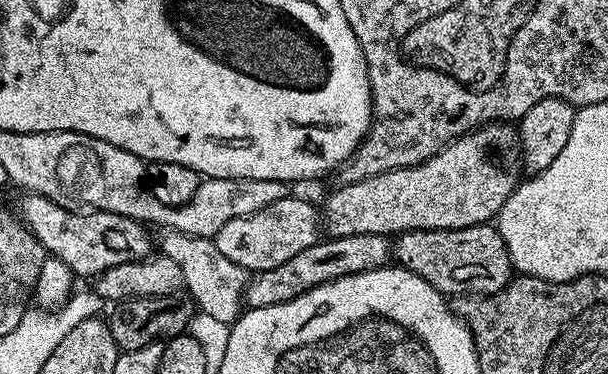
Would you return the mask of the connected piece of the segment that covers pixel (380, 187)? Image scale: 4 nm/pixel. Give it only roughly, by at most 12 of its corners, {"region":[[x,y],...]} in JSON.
{"region":[[516,126],[342,184],[331,237],[486,225],[518,187]]}

